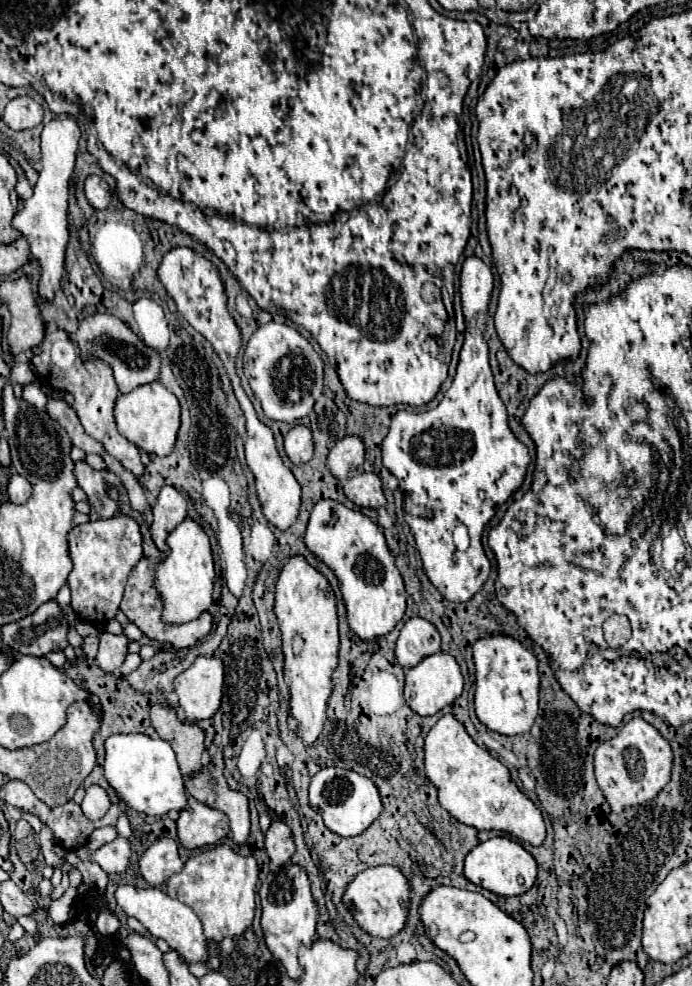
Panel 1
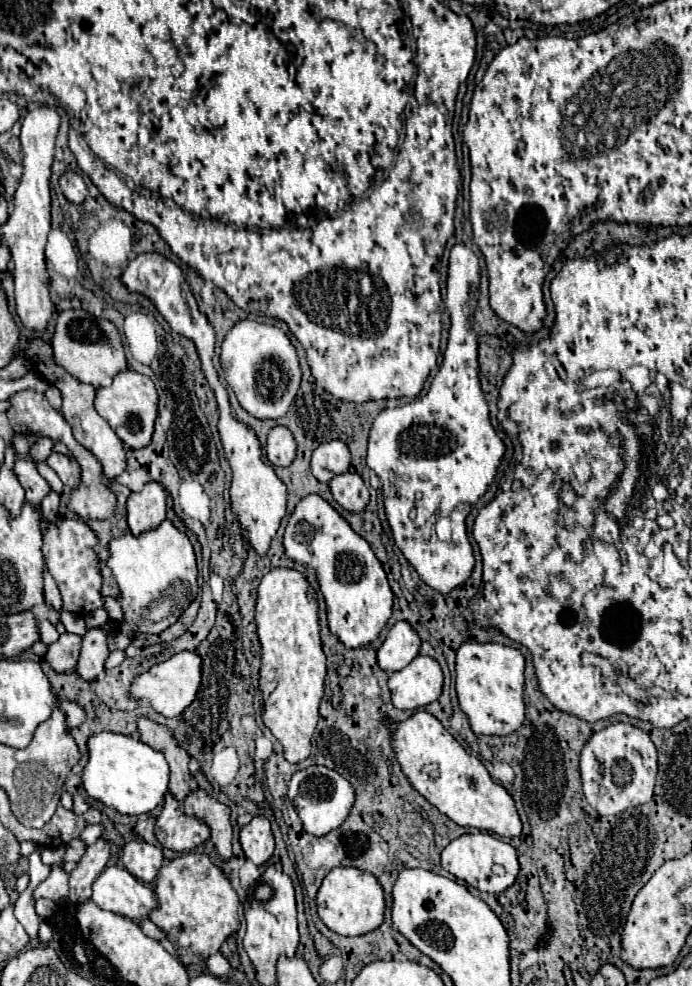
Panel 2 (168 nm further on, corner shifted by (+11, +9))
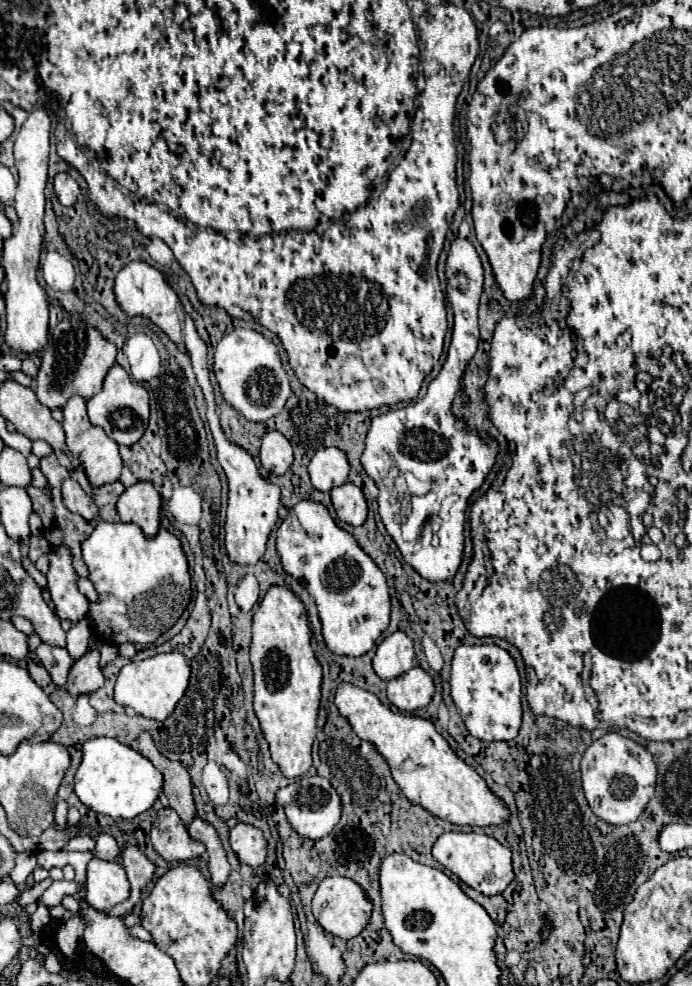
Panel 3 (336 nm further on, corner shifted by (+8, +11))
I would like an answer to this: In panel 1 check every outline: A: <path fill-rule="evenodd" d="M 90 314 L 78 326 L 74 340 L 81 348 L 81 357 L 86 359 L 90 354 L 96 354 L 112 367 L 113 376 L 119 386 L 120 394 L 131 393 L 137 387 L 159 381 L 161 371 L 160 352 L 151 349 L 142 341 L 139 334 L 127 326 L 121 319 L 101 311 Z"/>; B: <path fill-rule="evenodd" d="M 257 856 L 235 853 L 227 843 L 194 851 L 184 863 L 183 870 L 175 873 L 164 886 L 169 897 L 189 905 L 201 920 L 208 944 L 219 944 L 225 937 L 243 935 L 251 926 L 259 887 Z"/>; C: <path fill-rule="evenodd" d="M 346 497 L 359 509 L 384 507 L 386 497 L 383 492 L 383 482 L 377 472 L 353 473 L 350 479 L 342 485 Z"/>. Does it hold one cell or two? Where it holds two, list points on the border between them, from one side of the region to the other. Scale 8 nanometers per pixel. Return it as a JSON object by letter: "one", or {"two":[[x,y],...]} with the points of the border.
{"A":"one","B":"one","C":"one"}

